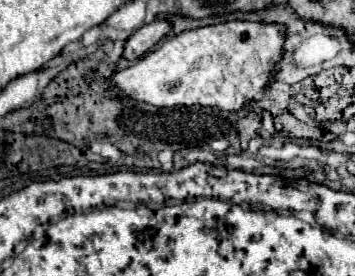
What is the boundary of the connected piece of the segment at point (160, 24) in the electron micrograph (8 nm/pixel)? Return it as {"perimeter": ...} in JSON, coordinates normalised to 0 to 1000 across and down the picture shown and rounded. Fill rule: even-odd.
{"perimeter":[[[445,65],[423,87],[406,87],[394,109],[383,109],[349,167],[349,210],[361,217],[383,217],[394,203],[406,203],[434,159],[445,159],[473,116],[485,109],[485,80],[473,65]]]}

